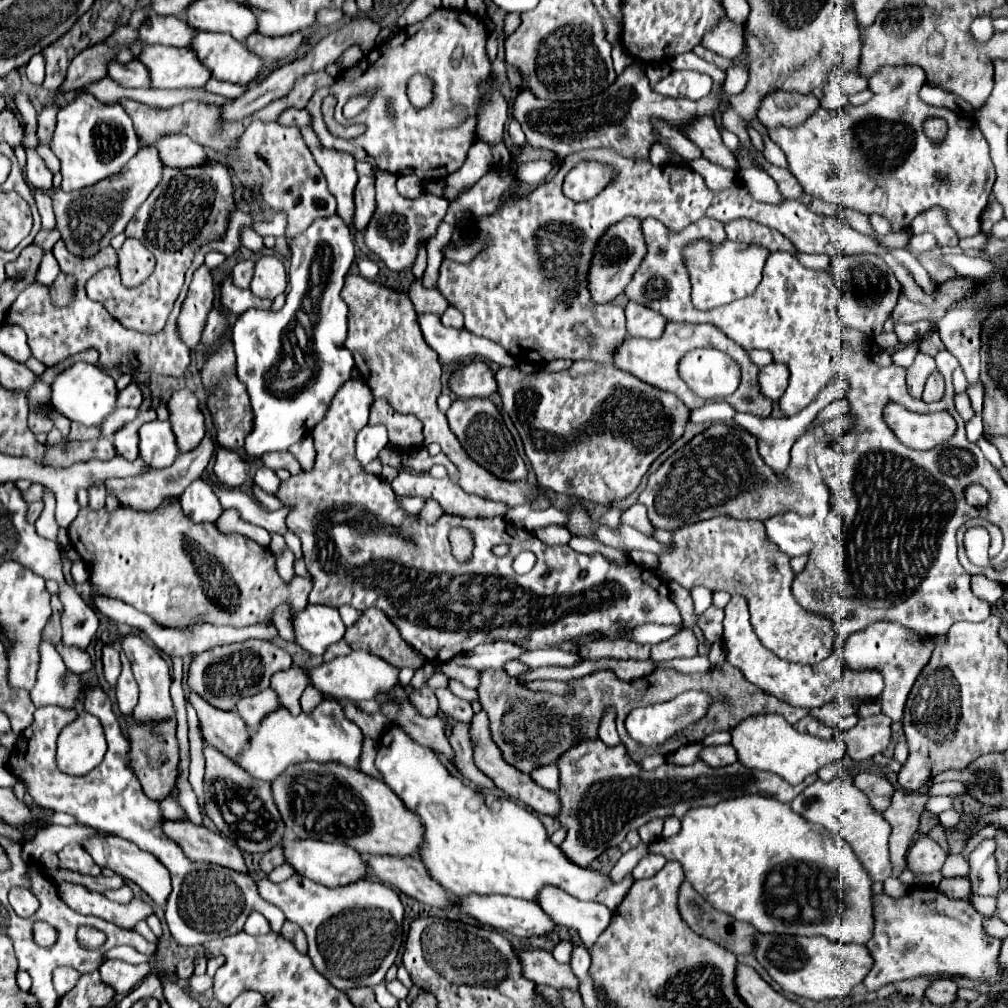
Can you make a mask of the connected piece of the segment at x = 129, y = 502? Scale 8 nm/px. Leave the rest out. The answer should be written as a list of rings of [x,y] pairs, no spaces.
[[[207,432],[203,442],[193,452],[179,454],[179,458],[173,462],[173,466],[167,466],[167,470],[163,470],[163,468],[151,470],[151,474],[147,474],[147,478],[127,478],[127,480],[125,478],[111,478],[111,480],[107,480],[107,494],[117,497],[120,505],[131,506],[135,510],[157,510],[165,500],[179,498],[193,480],[201,478],[213,452],[215,452],[215,442],[213,442],[211,434]]]

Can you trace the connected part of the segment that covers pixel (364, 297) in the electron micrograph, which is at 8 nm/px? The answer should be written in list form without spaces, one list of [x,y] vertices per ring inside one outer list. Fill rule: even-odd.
[[[347,274],[341,298],[349,306],[349,332],[345,346],[353,352],[355,360],[362,359],[357,372],[367,380],[375,398],[387,398],[389,404],[405,414],[415,414],[423,422],[423,446],[437,442],[447,458],[457,466],[457,484],[469,494],[477,494],[487,500],[505,502],[507,506],[519,506],[545,496],[539,484],[527,480],[509,482],[493,476],[489,470],[479,466],[469,458],[469,454],[459,446],[459,440],[447,424],[447,416],[437,408],[437,398],[441,394],[441,364],[437,354],[427,346],[415,308],[405,292],[387,288],[383,284],[371,282],[359,274]],[[399,312],[399,314],[397,314]],[[395,316],[395,318],[393,318]]]

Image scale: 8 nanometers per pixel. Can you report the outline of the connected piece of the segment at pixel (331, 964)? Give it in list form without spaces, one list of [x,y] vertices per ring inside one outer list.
[[[295,874],[287,882],[271,882],[261,878],[257,882],[261,898],[283,910],[289,922],[303,928],[309,940],[309,958],[313,966],[337,988],[349,990],[359,986],[377,986],[383,982],[387,970],[397,962],[403,946],[403,902],[399,894],[387,884],[375,880],[359,880],[351,886],[327,888]]]

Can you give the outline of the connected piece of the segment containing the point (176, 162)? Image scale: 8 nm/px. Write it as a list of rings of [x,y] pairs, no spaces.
[[[185,134],[175,138],[163,138],[163,142],[157,142],[155,146],[159,148],[163,162],[171,168],[193,168],[207,162],[205,148],[187,138]]]

